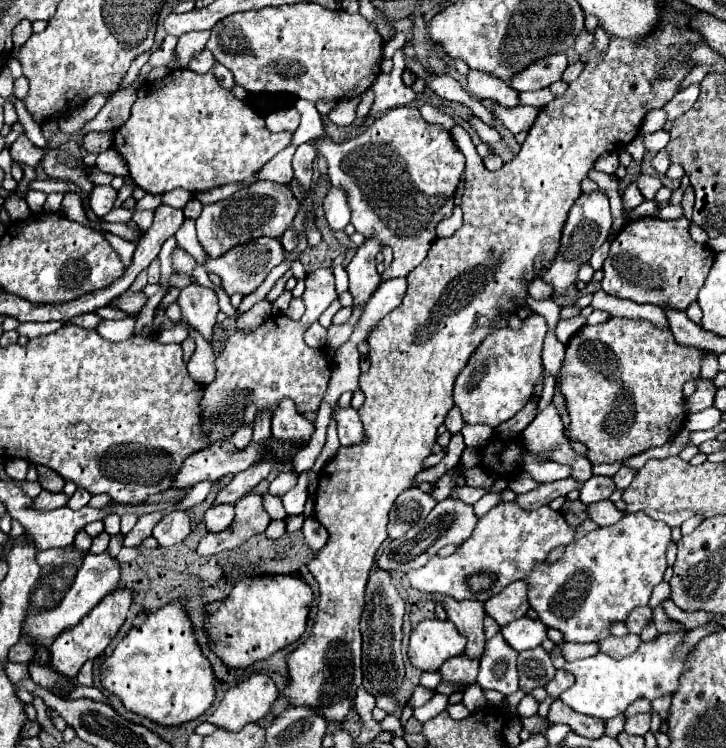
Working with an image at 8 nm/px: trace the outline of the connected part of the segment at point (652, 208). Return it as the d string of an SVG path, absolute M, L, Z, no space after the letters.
M644 200L638 208L634 208L630 212L630 220L638 220L638 218L644 218L644 216L654 216L658 212L658 204L654 200Z

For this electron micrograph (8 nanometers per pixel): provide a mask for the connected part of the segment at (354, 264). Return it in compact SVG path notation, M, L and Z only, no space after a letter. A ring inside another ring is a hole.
M366 238L362 246L358 246L354 258L346 266L350 276L350 294L354 296L354 306L366 304L366 300L374 294L380 284L380 274L376 272L376 254L382 250L380 240Z

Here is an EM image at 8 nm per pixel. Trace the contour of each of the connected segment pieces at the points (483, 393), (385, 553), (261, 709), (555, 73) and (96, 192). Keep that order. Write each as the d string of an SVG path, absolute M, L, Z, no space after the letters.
M532 312L526 320L522 320L522 326L518 330L498 326L492 320L478 320L476 326L488 326L488 328L492 328L492 332L480 342L476 352L472 352L468 364L464 366L464 370L456 378L456 382L454 382L454 406L460 410L464 422L480 422L480 424L486 424L490 428L496 428L498 424L510 420L532 398L534 386L542 374L542 346L544 346L544 338L548 334L548 324L546 324L544 316Z
M446 498L434 506L434 510L428 514L428 518L424 518L420 524L412 526L404 534L404 538L388 540L384 546L380 546L378 558L376 558L376 568L400 570L400 572L408 572L410 568L420 568L428 562L428 556L434 556L442 546L446 546L446 544L458 546L464 540L468 540L472 530L476 528L476 522L478 522L478 518L474 516L472 506L464 504L462 500Z
M254 674L228 688L218 708L206 720L218 728L236 732L244 728L244 724L232 726L232 722L258 722L268 714L270 706L276 702L276 696L278 690L272 678L266 674Z
M552 54L544 56L536 62L532 62L528 68L520 70L516 76L512 76L510 86L518 92L526 90L540 90L544 86L550 86L552 82L560 80L562 72L566 70L568 60L566 54Z
M94 186L88 194L88 204L96 216L104 216L112 210L116 200L116 190L112 186Z

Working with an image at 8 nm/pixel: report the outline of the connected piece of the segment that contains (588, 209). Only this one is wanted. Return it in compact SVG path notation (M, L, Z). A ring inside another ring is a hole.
M602 190L588 194L588 196L582 194L576 200L576 204L572 206L572 210L568 212L568 220L564 222L564 232L560 236L560 248L558 248L556 256L552 260L548 260L548 264L546 264L544 256L536 258L538 278L542 278L546 284L552 286L550 298L564 296L566 290L578 282L580 266L584 262L588 262L590 256L594 254L594 250L606 242L610 228L612 228L612 216L610 216L610 204L608 204L606 194Z

